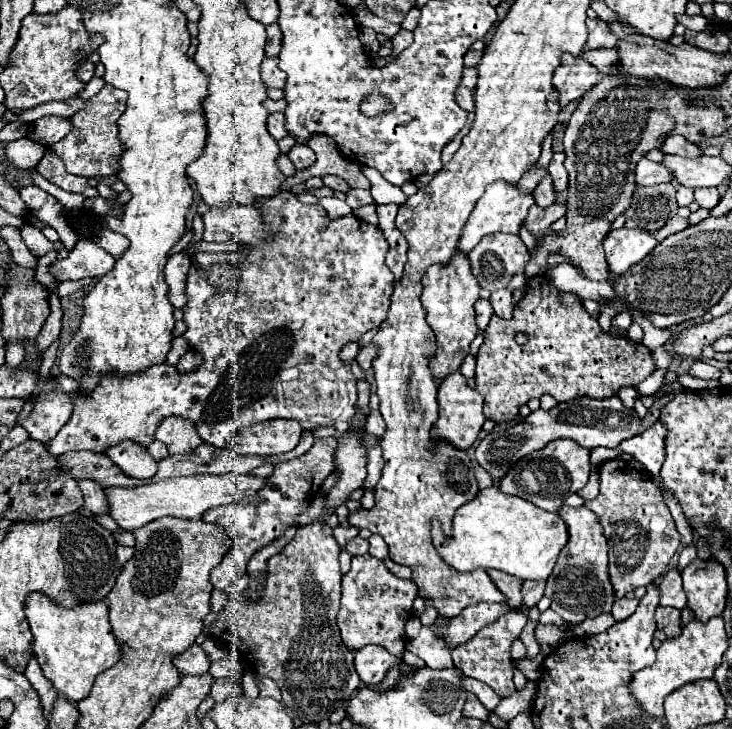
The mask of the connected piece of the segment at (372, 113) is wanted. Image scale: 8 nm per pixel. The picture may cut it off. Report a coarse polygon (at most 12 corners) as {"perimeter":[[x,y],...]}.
{"perimeter":[[377,89],[361,103],[361,113],[377,117],[393,105]]}

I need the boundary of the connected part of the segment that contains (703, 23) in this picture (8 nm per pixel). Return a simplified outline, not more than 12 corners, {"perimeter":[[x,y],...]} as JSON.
{"perimeter":[[681,15],[679,23],[691,31],[705,31],[709,21],[703,15]]}

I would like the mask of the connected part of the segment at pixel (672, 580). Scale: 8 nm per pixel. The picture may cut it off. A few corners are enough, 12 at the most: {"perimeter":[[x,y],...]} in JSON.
{"perimeter":[[671,569],[661,579],[661,605],[683,609],[681,571]]}

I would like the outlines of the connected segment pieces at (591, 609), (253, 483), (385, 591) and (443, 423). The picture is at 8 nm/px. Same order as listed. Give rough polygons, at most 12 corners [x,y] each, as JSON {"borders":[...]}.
{"borders":[[[569,505],[545,595],[565,623],[611,611],[599,517]],[[251,475],[171,477],[105,489],[119,529],[201,519],[251,497]],[[369,553],[343,577],[349,651],[403,657],[417,587]],[[457,371],[439,383],[433,441],[469,449],[485,423],[483,395]]]}

